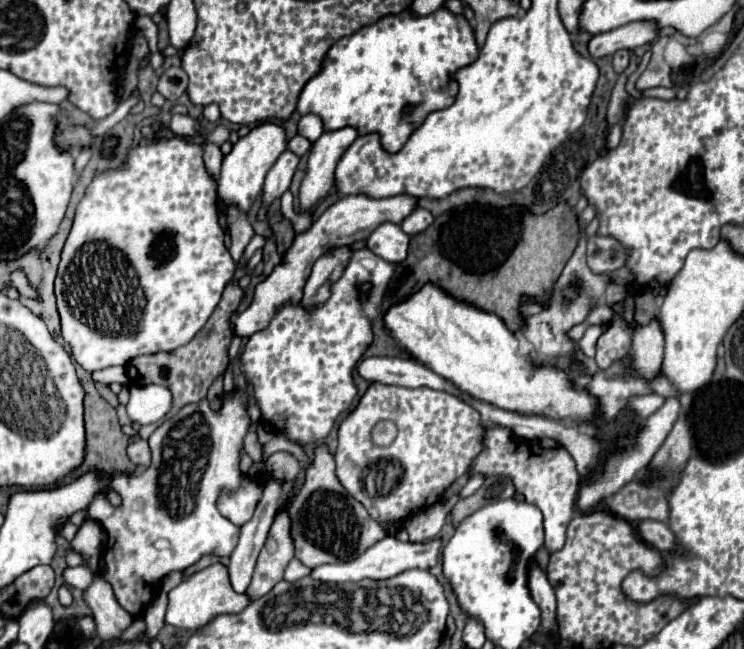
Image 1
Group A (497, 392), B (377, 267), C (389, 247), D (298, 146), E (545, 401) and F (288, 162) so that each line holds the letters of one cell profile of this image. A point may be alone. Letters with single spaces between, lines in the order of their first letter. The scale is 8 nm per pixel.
A E
B
C
D
F

